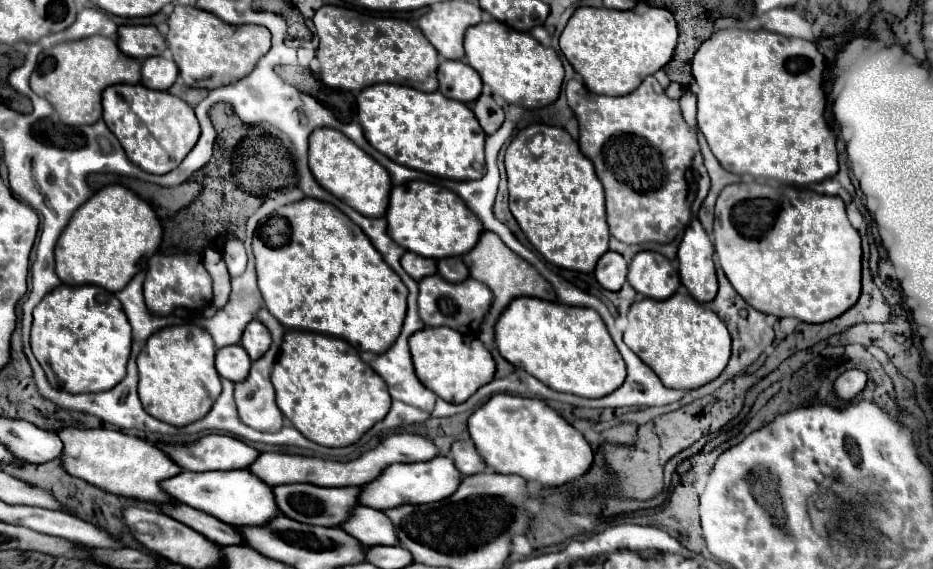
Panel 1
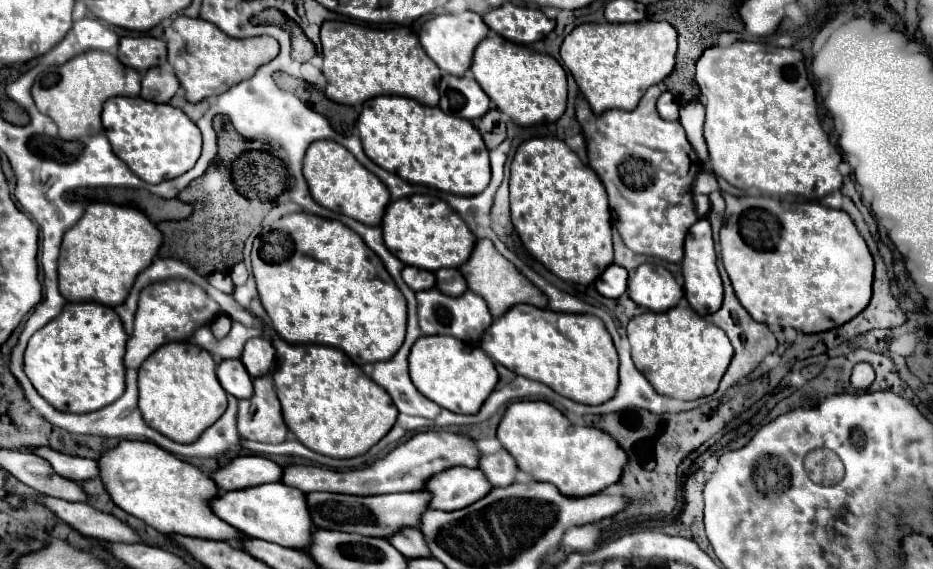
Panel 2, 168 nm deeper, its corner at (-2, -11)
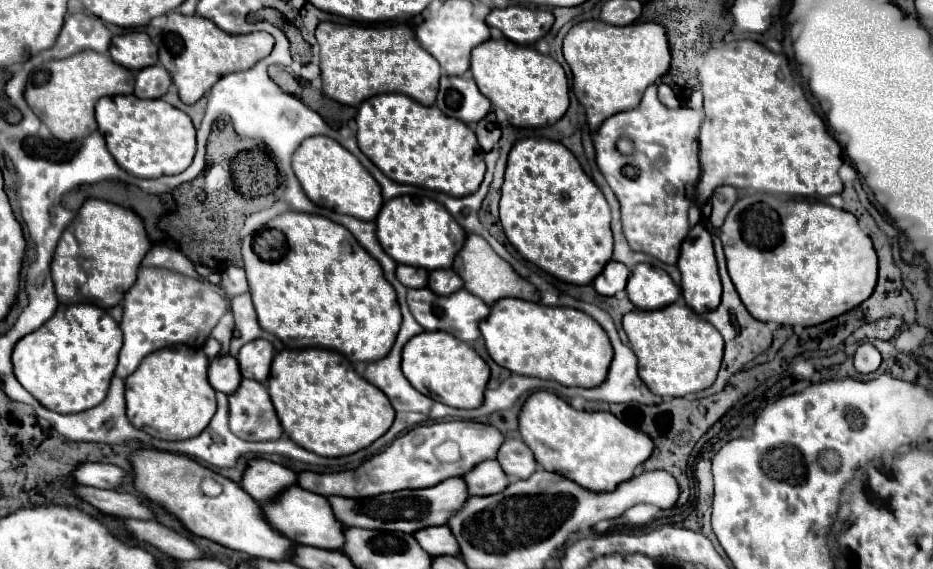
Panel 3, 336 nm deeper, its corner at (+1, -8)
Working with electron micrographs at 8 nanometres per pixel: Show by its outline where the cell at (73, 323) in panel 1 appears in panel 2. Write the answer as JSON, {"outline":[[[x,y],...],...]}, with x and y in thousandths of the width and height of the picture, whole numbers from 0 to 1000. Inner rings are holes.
{"outline":[[[71,533],[69,547],[47,571],[26,617],[26,656],[39,687],[62,722],[75,726],[96,726],[122,708],[133,691],[133,603],[137,589],[131,575],[124,547],[109,533]]]}

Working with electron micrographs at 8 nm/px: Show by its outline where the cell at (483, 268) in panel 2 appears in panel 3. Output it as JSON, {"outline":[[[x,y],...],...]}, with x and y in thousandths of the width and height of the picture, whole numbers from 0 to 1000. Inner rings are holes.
{"outline":[[[511,411],[501,415],[498,432],[488,450],[486,475],[496,489],[498,510],[513,520],[522,538],[528,538],[537,524],[558,524],[558,527],[567,527],[567,531],[578,531],[578,524],[580,524],[576,506],[569,496],[565,496],[563,489],[558,489],[548,471],[548,464],[541,460],[537,450],[533,450],[533,443],[528,443],[528,436],[524,436],[522,422]]]}

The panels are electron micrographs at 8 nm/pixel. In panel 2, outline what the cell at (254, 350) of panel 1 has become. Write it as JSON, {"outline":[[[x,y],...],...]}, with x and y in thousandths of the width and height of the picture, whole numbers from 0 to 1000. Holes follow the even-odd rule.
{"outline":[[[274,592],[264,603],[262,620],[259,620],[259,638],[266,649],[268,663],[279,663],[292,649],[294,627],[296,627],[296,613],[292,599],[283,592]]]}

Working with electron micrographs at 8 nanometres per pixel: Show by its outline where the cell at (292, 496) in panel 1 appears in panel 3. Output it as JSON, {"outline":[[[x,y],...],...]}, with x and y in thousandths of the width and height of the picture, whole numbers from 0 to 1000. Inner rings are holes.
{"outline":[[[481,840],[468,854],[456,861],[430,861],[421,868],[408,868],[400,875],[368,875],[368,872],[350,872],[357,903],[368,924],[383,924],[395,931],[426,931],[434,938],[443,938],[458,924],[473,924],[479,910],[496,889],[503,875],[498,847],[494,840]]]}

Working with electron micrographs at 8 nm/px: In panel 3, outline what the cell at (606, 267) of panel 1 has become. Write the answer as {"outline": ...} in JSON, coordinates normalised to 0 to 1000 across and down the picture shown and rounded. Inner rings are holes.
{"outline":[[[651,460],[651,467],[646,471],[646,478],[638,489],[636,503],[642,517],[646,520],[659,520],[661,513],[666,513],[672,499],[672,489],[674,489],[674,475],[672,467],[668,467],[666,460]]]}

